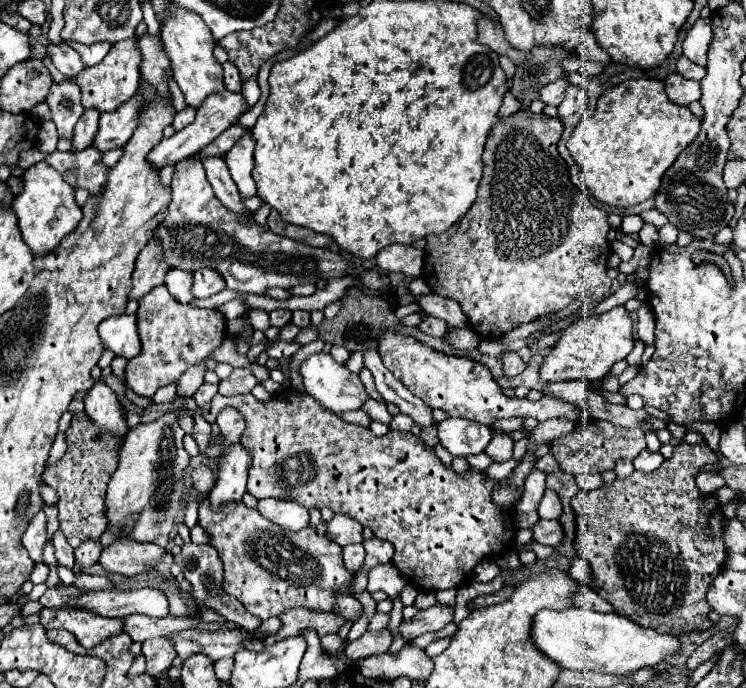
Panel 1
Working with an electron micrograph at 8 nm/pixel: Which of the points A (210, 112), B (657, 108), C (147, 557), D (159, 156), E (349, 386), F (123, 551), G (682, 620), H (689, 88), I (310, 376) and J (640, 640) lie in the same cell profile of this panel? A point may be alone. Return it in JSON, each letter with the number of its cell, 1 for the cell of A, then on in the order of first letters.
{"A":1,"B":2,"C":3,"D":1,"E":4,"F":3,"G":5,"H":6,"I":4,"J":7}

